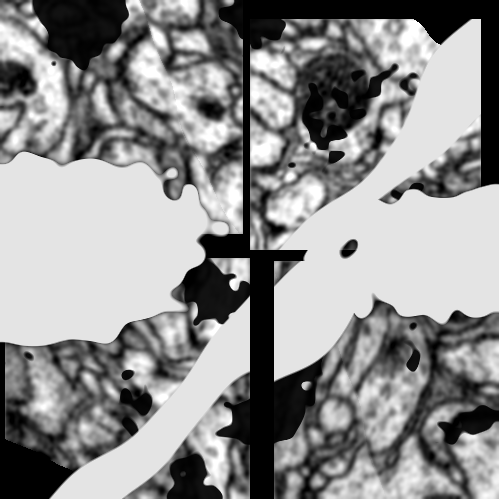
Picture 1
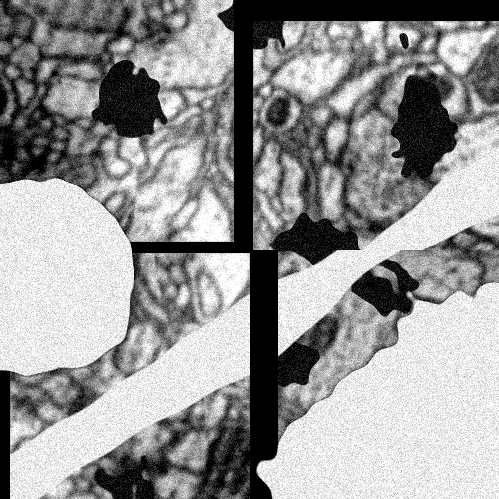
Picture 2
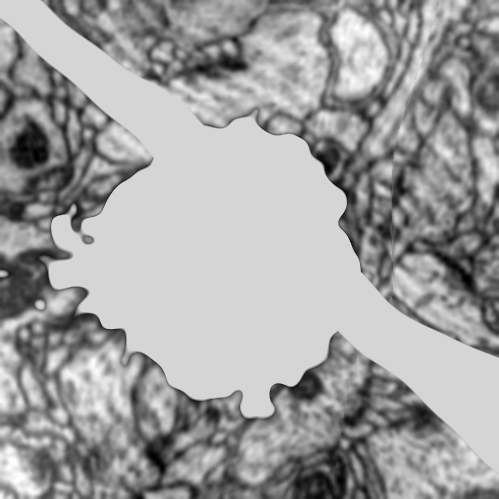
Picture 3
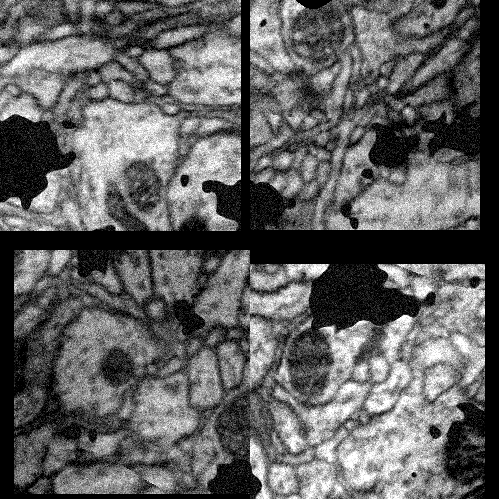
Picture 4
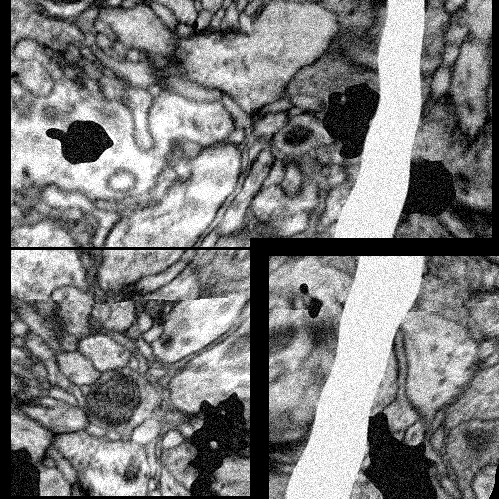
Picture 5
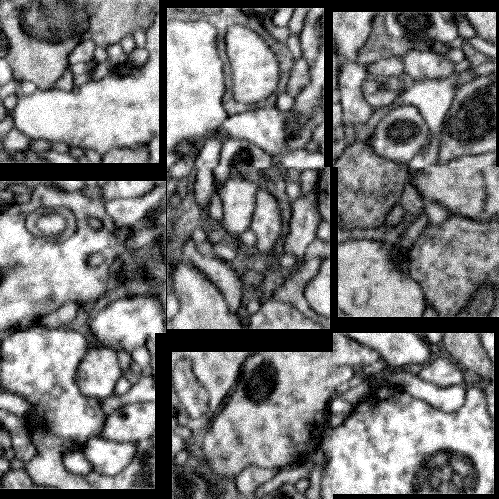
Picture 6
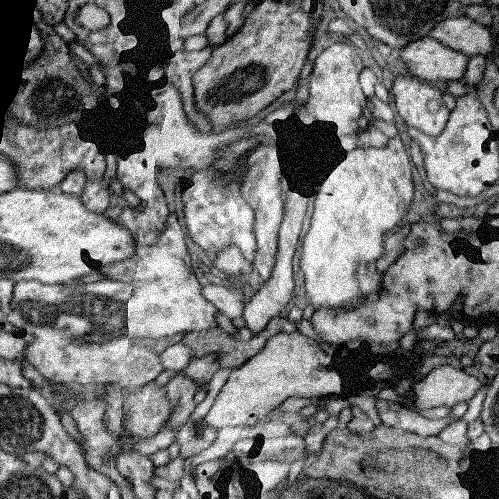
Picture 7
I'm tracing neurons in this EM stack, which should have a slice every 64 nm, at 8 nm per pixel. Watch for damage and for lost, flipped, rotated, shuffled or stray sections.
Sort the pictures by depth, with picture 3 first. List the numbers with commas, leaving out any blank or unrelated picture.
3, 6, 2, 5, 7, 1, 4

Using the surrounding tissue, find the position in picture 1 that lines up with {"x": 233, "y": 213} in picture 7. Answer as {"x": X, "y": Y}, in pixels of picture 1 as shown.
{"x": 375, "y": 391}

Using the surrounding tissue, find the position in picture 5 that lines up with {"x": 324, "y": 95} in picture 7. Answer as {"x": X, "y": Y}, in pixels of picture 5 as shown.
{"x": 217, "y": 309}

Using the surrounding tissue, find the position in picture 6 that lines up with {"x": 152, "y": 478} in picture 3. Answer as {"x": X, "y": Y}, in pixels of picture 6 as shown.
{"x": 99, "y": 429}

